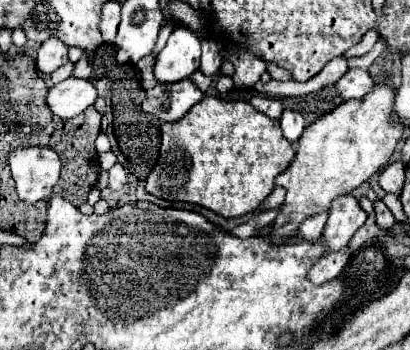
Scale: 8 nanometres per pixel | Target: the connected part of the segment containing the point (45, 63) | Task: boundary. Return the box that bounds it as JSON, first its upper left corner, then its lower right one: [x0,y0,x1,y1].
[36,40,68,74]

